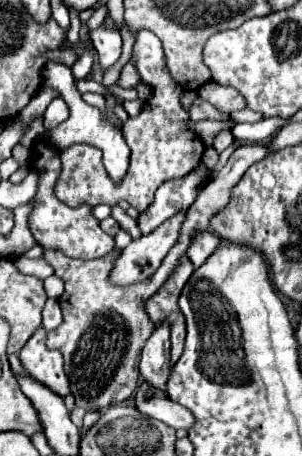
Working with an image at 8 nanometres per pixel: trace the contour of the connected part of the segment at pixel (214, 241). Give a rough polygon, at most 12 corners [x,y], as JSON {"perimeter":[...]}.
{"perimeter":[[210,231],[194,237],[188,259],[194,269],[218,249],[220,239]]}

